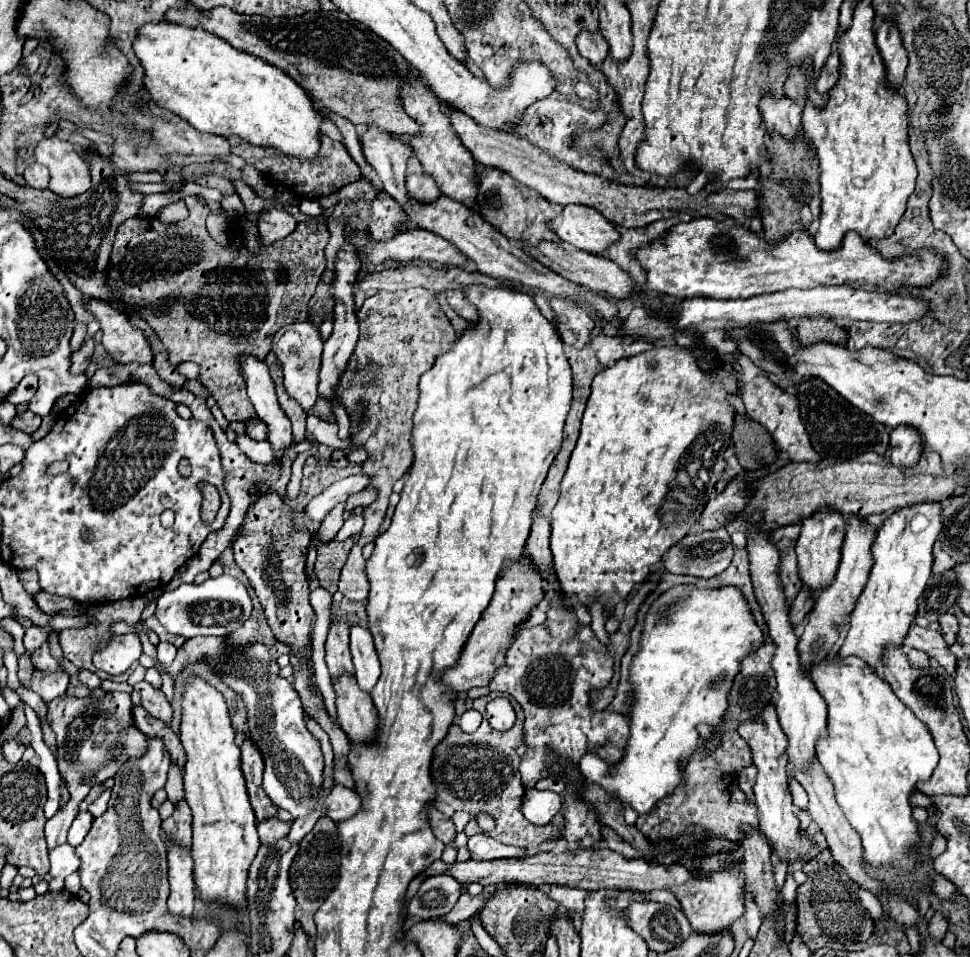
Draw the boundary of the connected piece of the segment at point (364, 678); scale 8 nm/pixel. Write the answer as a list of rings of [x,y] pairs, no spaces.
[[[354,625],[350,629],[350,651],[356,669],[356,681],[362,691],[370,693],[380,679],[380,659],[374,651],[374,641],[368,629]]]

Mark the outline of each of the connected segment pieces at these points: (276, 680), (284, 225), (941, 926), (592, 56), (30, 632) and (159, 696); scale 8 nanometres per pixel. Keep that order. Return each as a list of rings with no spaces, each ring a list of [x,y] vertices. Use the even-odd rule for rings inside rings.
[[[192,637],[180,649],[170,667],[162,667],[172,677],[184,669],[190,661],[208,657],[214,669],[222,675],[224,683],[238,691],[248,705],[248,735],[264,755],[264,791],[282,809],[286,809],[294,819],[308,815],[318,805],[324,759],[318,739],[314,739],[304,721],[304,709],[298,693],[288,679],[278,675],[280,667],[270,657],[264,645],[252,645],[248,649],[232,651],[224,637]]]
[[[282,209],[261,214],[258,221],[258,229],[263,245],[270,245],[283,239],[296,228],[296,221],[290,214]]]
[[[934,913],[934,917],[932,917],[930,923],[928,923],[930,937],[932,937],[934,941],[942,941],[944,935],[946,935],[946,929],[948,929],[948,917],[942,915],[942,913]]]
[[[582,31],[576,39],[578,51],[592,63],[592,65],[600,65],[606,57],[608,57],[608,43],[600,33],[588,33]]]
[[[30,627],[30,629],[26,629],[26,635],[24,635],[24,647],[28,653],[34,653],[46,643],[46,639],[48,639],[48,629]]]
[[[140,681],[134,685],[134,691],[138,691],[142,695],[142,707],[158,717],[158,719],[164,719],[166,723],[170,723],[172,719],[172,709],[170,709],[170,703],[166,699],[166,695],[162,693],[162,689],[156,689],[154,685],[150,685],[148,681]]]

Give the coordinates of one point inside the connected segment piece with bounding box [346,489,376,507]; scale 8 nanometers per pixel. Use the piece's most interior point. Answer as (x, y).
(363, 498)

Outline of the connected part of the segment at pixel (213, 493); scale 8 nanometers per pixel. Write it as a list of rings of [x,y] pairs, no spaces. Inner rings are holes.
[[[200,483],[200,491],[202,491],[202,521],[206,525],[210,525],[216,519],[216,513],[220,509],[220,493],[214,485],[210,483]]]

